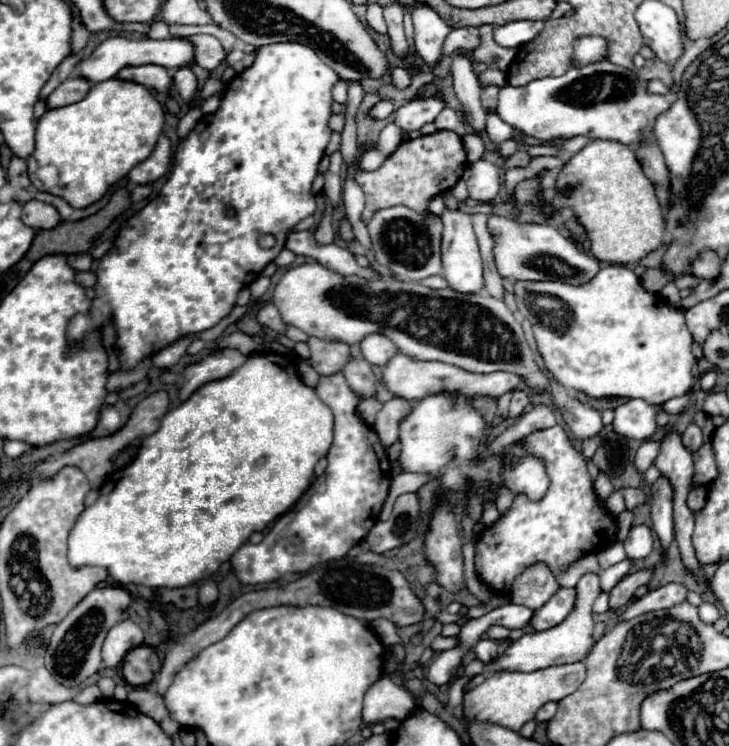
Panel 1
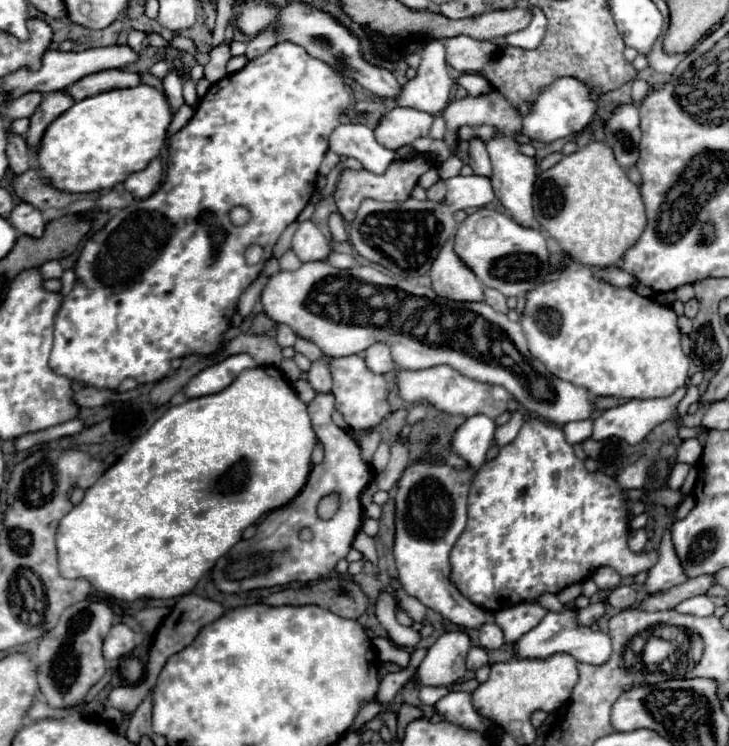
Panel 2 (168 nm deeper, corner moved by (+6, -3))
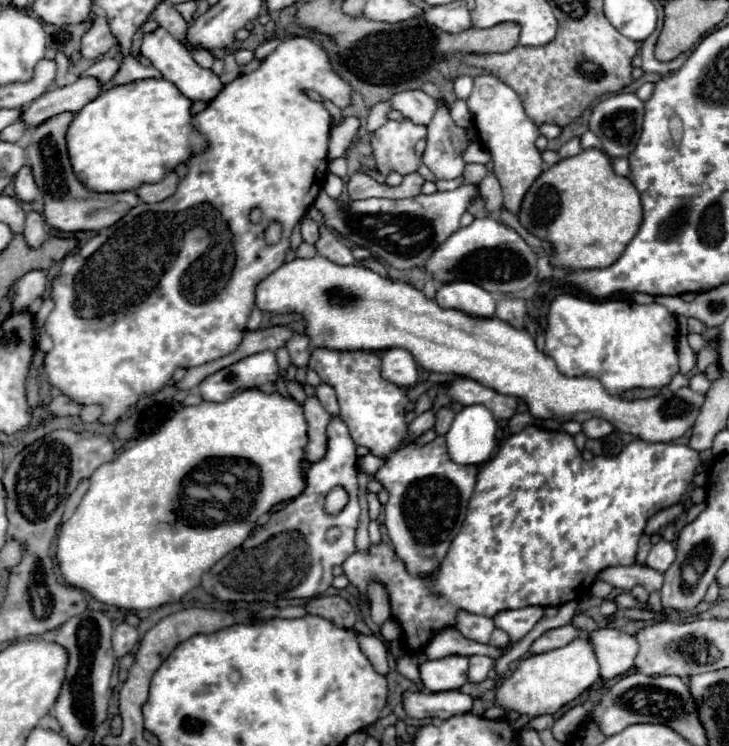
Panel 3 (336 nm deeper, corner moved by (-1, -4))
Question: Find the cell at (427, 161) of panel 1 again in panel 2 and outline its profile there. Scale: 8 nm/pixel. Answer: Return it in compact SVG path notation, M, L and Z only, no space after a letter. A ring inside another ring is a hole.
M419 155L415 159L403 159L403 161L393 161L387 169L387 173L383 175L375 175L375 173L369 173L365 169L361 171L351 171L351 169L343 169L341 173L341 179L337 183L337 189L335 189L335 203L337 203L337 209L339 213L343 215L345 221L353 221L353 215L357 213L357 207L361 203L361 199L377 199L377 201L405 201L411 193L411 189L415 187L415 183L419 181L419 177L429 169L429 161Z

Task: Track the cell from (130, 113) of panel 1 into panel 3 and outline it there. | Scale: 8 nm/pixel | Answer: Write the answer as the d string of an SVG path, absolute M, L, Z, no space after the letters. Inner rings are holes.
M148 78L108 88L96 100L86 104L68 126L68 158L76 178L86 188L92 188L92 192L124 192L134 190L146 182L162 180L168 170L176 168L176 164L206 148L206 140L190 126L190 106L192 102L182 96L180 90L168 80Z

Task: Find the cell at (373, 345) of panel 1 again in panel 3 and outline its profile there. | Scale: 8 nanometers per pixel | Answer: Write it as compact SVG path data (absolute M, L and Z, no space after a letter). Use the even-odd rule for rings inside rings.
M390 348L382 356L382 376L388 382L394 382L396 386L412 386L418 378L416 362L410 356L410 352L400 348Z

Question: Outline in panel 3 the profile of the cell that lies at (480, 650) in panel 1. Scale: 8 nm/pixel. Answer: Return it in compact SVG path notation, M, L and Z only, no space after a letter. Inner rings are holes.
M470 656L470 670L468 670L470 682L482 682L492 668L494 668L492 658L488 658L488 656Z

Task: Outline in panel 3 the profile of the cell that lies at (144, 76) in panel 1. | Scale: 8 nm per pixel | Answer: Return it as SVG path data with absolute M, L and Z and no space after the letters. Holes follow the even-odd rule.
M78 78L74 84L68 84L64 88L52 88L44 92L40 98L24 106L22 110L22 122L28 128L40 126L44 120L60 114L60 112L78 112L82 110L88 102L92 102L106 86L110 84L100 84L96 78Z

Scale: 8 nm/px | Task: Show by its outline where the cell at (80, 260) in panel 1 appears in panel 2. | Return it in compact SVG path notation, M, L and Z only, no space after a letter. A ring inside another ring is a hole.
M47 261L39 267L39 273L43 275L43 279L59 279L63 275L63 269L59 261Z

